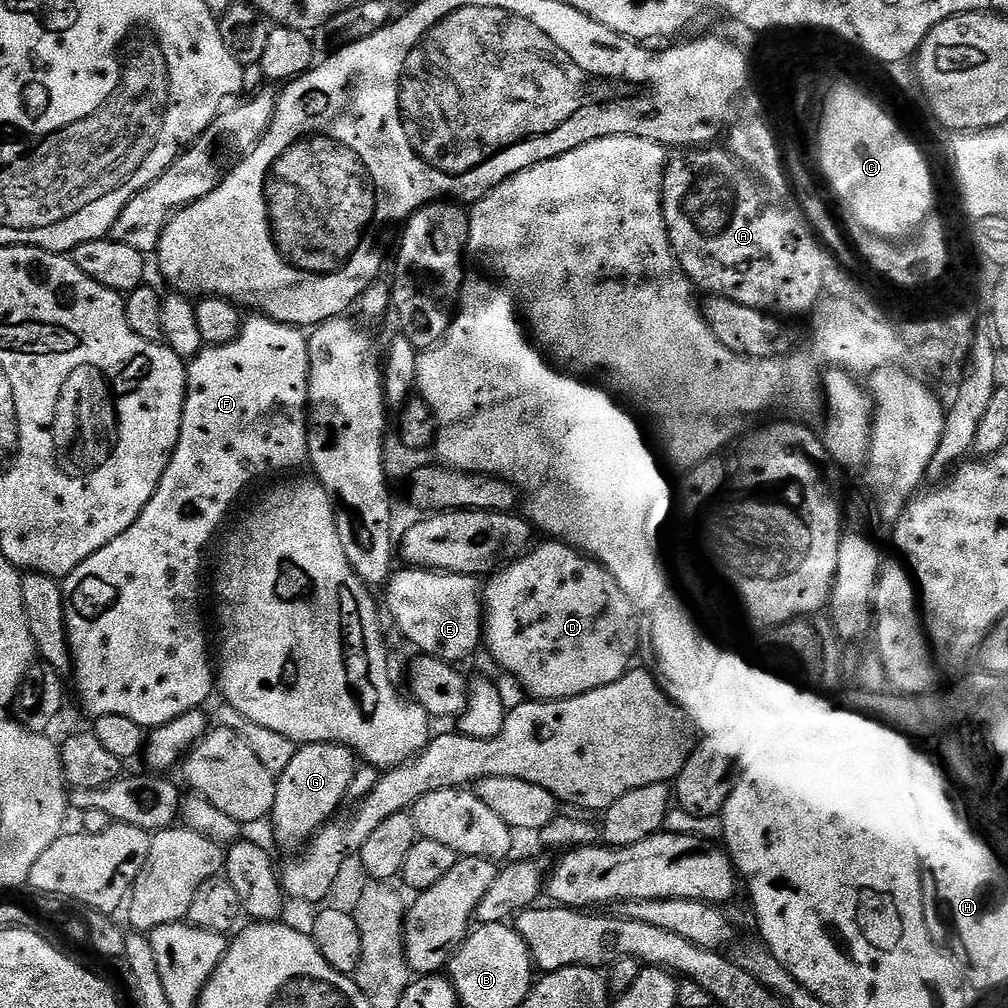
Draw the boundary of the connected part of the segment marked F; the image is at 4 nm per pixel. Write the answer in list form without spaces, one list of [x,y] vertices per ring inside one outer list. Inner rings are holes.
[[[252,314],[243,321],[235,340],[225,344],[214,344],[201,348],[197,356],[187,361],[188,395],[184,397],[182,422],[176,449],[168,460],[166,470],[156,487],[156,493],[142,510],[142,514],[118,538],[114,538],[102,550],[90,554],[68,576],[63,577],[64,622],[68,631],[68,645],[72,648],[72,667],[76,676],[76,692],[80,695],[80,704],[92,718],[106,714],[118,714],[138,722],[145,730],[153,730],[188,711],[203,709],[204,703],[214,696],[214,664],[208,661],[208,640],[204,637],[204,624],[200,621],[200,559],[204,556],[204,547],[212,535],[220,528],[220,523],[228,516],[228,511],[236,504],[236,499],[247,490],[248,484],[255,482],[267,472],[288,472],[302,465],[308,459],[308,435],[306,419],[308,409],[308,336],[295,324],[283,324],[269,316]]]

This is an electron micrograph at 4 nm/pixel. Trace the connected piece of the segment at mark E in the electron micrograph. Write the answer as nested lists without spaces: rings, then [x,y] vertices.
[[[411,566],[401,569],[401,572],[400,569],[393,571],[383,589],[388,612],[397,630],[423,655],[459,665],[459,660],[466,659],[482,644],[482,594],[477,577]]]

